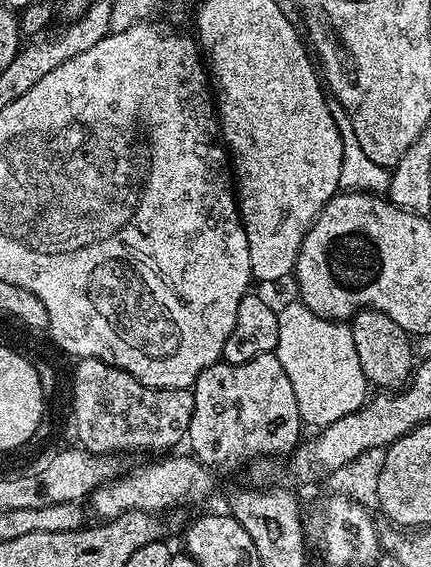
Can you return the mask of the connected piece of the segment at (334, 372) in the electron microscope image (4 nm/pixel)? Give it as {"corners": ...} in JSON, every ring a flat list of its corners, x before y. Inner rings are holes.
{"corners":[[293,299,290,305,280,306,277,318,279,339,275,352,279,363,283,363,283,371,287,371,287,379,291,379,291,387,295,387,295,403,299,403,302,422,306,426,324,427,335,423,335,419,343,419,343,415,351,415,360,409,367,400,367,382,363,367,359,367,359,354,355,352,355,339,351,339,348,324,315,315,315,311,311,311,297,299]]}

